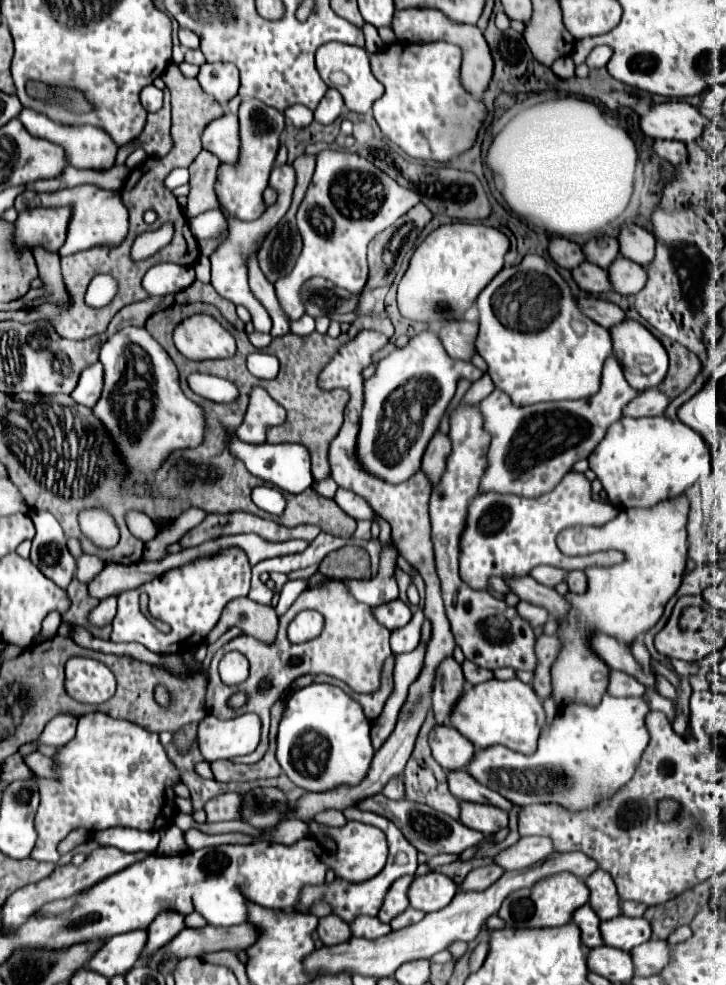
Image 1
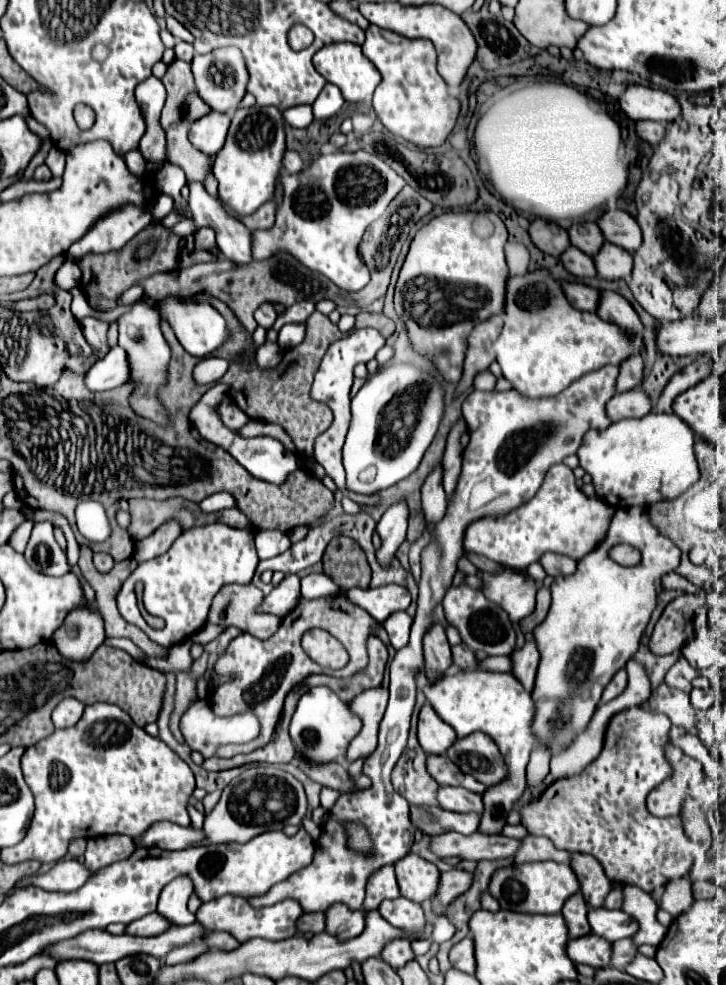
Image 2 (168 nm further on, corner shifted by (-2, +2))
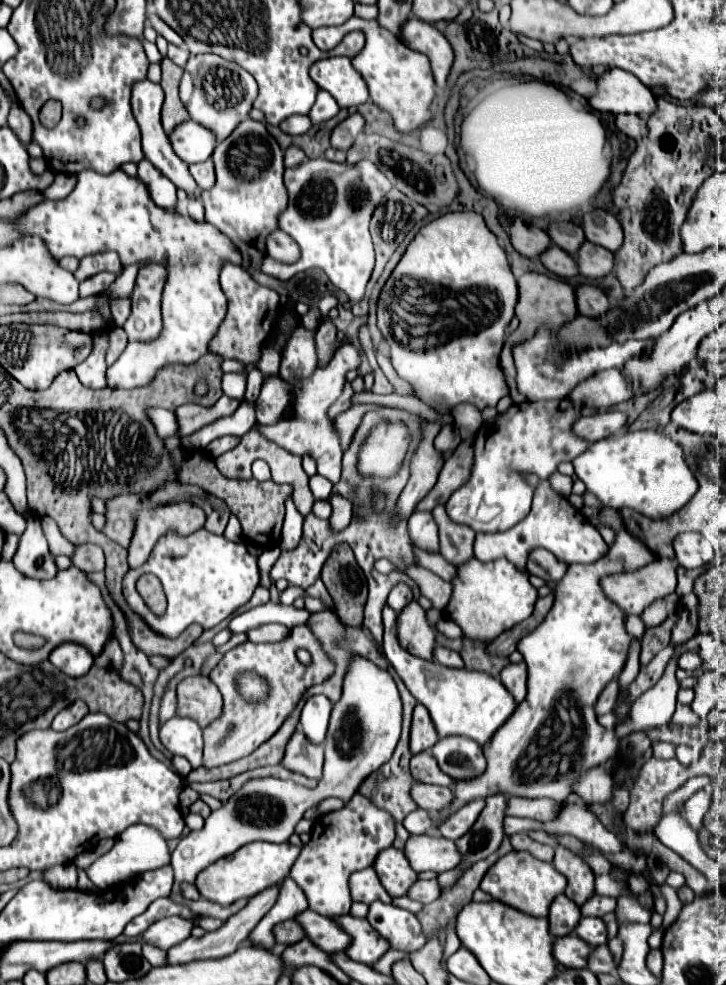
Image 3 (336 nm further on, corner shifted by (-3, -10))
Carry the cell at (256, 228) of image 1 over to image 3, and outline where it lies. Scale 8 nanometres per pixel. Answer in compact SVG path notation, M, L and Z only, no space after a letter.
M290 146L284 152L284 166L298 166L304 160L304 152L298 146Z

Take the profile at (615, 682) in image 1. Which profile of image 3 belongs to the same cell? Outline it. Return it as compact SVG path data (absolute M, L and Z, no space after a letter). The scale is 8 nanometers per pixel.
M610 680L610 684L606 684L606 688L600 692L596 704L594 704L594 710L596 714L608 714L614 704L616 704L616 698L618 698L618 682L616 680Z

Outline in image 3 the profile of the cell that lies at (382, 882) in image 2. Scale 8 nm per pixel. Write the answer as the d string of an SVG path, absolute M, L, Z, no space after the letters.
M364 868L362 872L354 872L354 876L350 876L350 896L352 900L364 904L372 904L374 900L382 900L388 904L392 902L392 896L382 888L372 868Z

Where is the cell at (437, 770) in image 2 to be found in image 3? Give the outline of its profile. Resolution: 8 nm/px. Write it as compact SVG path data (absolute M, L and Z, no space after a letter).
M418 752L412 756L410 774L414 776L414 780L424 782L424 784L438 784L438 786L452 786L454 784L454 780L438 768L438 764L430 752Z

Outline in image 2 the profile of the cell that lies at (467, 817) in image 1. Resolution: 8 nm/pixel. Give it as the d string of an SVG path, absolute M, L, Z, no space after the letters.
M441 786L437 792L439 804L443 810L451 810L451 812L475 812L481 816L483 808L483 798L475 792L469 792L465 788L451 788L451 786Z

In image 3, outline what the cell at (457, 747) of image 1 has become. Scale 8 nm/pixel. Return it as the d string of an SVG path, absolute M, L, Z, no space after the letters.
M422 704L414 706L412 712L412 728L410 728L410 752L422 752L422 750L430 750L438 740L436 728L430 720L430 714L426 712L426 708L422 708Z

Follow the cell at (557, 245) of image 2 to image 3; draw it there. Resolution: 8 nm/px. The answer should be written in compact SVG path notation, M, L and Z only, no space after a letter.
M512 218L508 234L512 246L526 258L536 258L552 244L552 240L544 230L540 230L534 224L524 224L520 218Z

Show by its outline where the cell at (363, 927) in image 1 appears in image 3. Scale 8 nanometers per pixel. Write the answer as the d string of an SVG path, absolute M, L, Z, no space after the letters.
M306 910L302 916L296 916L296 920L302 924L306 938L310 938L312 944L324 952L342 952L350 944L350 936L342 932L338 924L318 912Z

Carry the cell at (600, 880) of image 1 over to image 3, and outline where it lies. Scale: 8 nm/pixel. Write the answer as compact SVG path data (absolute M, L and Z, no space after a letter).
M556 846L552 864L568 880L564 894L578 906L582 906L594 894L594 872L590 870L590 866L580 856L562 846Z

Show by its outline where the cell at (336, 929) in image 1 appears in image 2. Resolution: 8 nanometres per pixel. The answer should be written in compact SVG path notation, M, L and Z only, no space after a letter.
M313 912L313 914L303 914L297 920L297 930L301 934L311 932L311 934L321 934L325 932L325 914L323 912Z

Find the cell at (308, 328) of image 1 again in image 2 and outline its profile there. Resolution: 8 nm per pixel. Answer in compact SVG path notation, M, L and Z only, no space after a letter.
M299 302L299 304L293 304L289 308L285 308L285 312L281 312L277 316L272 328L277 332L281 329L281 326L285 324L303 324L307 322L307 318L315 312L315 304L311 302Z

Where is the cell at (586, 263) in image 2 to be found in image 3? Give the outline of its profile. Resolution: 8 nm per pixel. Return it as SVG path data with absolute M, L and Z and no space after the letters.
M554 244L538 258L550 272L554 272L562 278L570 278L570 276L578 274L578 266L574 264L574 258L568 252L564 252L562 248L554 246Z

